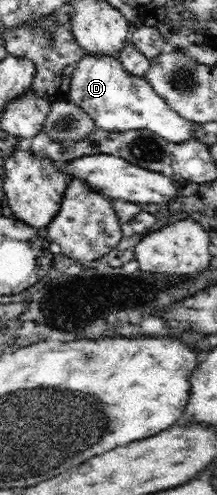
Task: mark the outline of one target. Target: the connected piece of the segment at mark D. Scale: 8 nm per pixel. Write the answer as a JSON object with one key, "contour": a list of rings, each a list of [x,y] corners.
{"contour":[[[84,54],[73,70],[69,90],[64,97],[87,112],[97,129],[107,132],[125,132],[147,129],[173,143],[196,139],[196,123],[184,119],[152,88],[144,77],[133,76],[116,56]]]}

